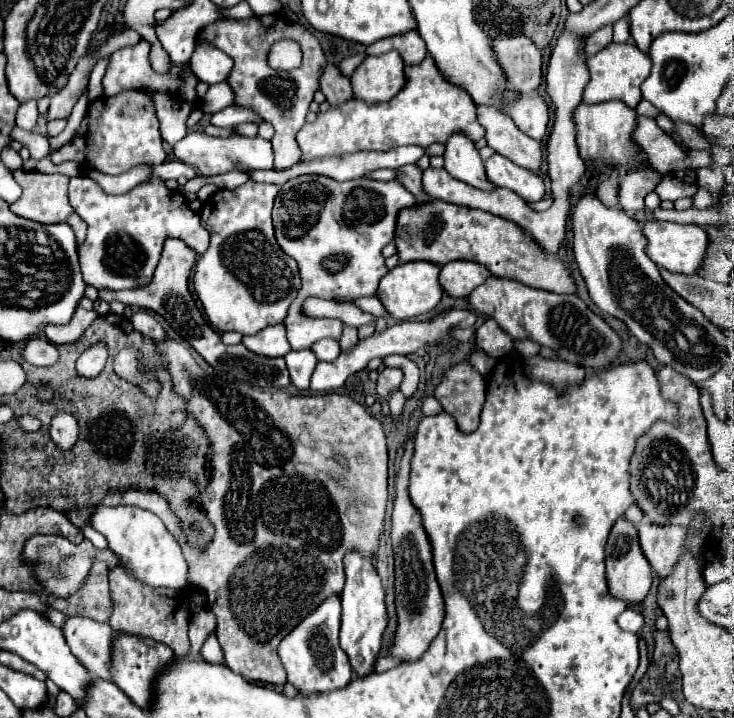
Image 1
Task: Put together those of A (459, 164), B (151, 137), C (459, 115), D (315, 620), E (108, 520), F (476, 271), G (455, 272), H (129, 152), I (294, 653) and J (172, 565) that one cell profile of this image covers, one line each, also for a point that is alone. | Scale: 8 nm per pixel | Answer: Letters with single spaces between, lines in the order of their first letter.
A
B H
C
D I
E J
F G

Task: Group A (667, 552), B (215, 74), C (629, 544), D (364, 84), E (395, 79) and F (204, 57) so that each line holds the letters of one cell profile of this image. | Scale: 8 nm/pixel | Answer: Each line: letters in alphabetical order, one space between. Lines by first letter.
A
B F
C
D E

